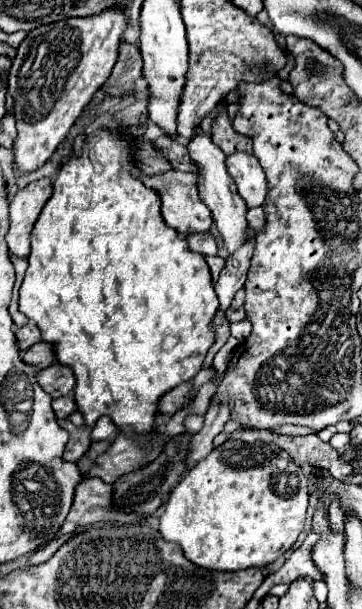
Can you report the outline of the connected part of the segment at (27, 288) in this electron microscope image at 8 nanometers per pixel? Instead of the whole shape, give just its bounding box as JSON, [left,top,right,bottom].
[19,126,219,436]

